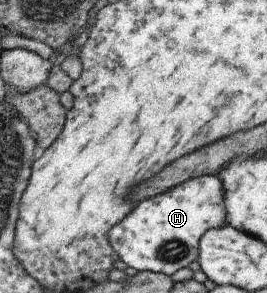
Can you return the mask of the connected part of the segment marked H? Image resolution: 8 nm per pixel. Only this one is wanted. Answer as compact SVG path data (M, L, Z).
M216 175L184 181L169 191L141 201L129 217L109 231L109 243L119 259L138 272L171 275L198 256L198 241L208 229L227 225L224 185Z

